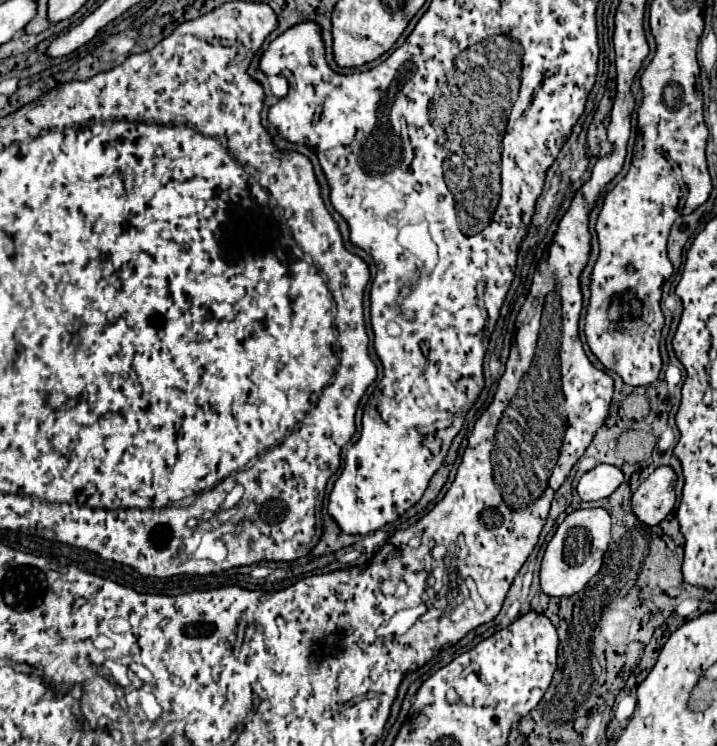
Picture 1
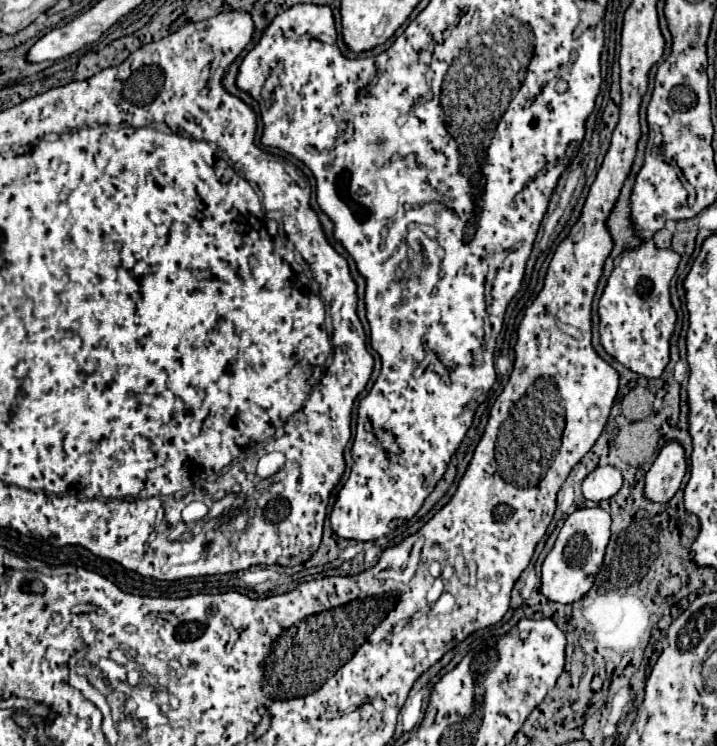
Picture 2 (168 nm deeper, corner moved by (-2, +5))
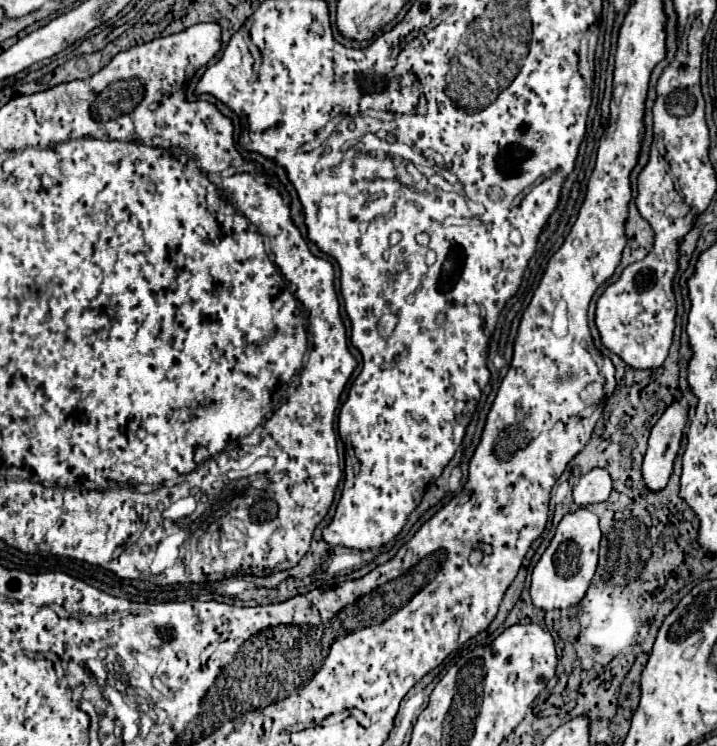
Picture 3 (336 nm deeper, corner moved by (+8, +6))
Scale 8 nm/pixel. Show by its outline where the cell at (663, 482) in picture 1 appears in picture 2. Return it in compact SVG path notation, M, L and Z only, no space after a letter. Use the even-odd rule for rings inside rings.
M666 443L650 471L646 473L644 497L652 503L668 503L674 493L680 489L680 483L686 473L684 449L678 443Z

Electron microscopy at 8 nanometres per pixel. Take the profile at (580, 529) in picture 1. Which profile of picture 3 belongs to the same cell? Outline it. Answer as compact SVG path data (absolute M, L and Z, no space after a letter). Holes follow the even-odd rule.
M580 508L576 512L570 512L562 518L558 524L558 530L542 554L540 562L536 564L532 572L532 584L530 584L530 596L532 604L542 610L562 610L568 606L578 604L596 572L598 564L598 544L600 544L600 526L598 516L586 508Z

